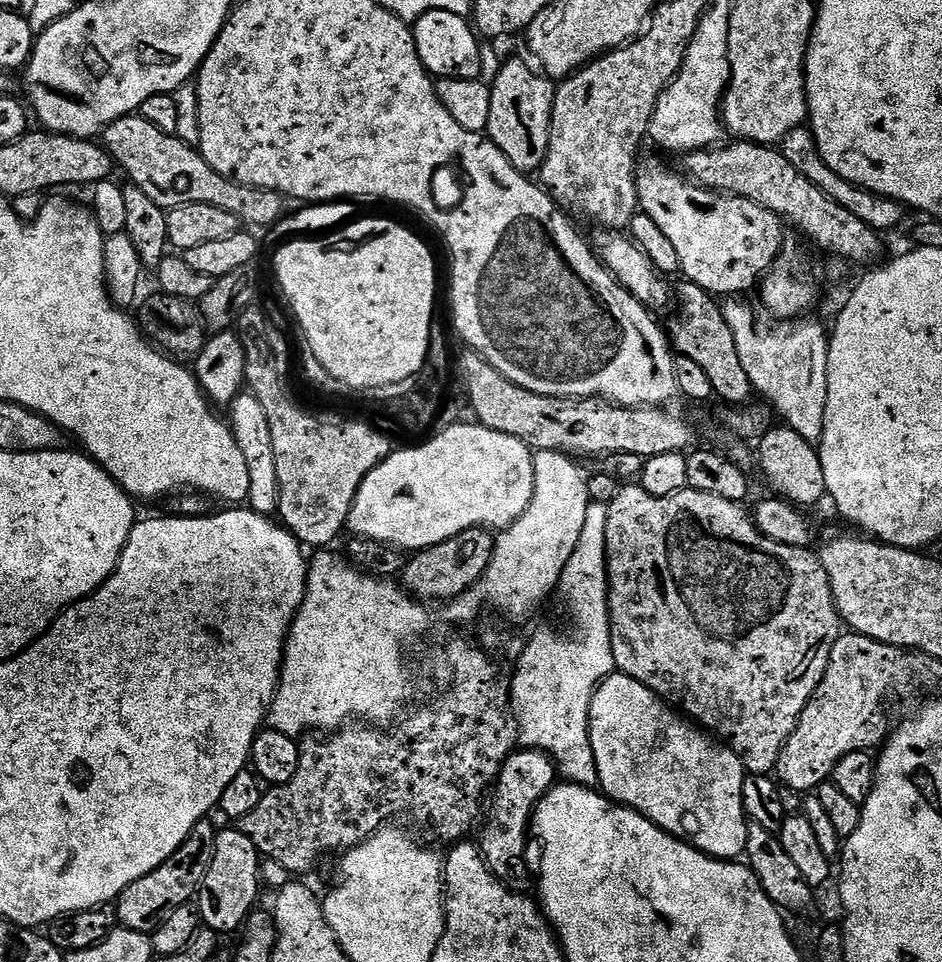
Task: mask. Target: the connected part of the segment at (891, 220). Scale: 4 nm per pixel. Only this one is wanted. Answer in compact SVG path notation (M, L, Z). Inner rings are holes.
M801 126L790 130L790 134L786 134L786 138L780 141L778 147L780 153L786 158L786 162L790 162L790 166L797 168L812 185L818 186L822 194L838 202L838 206L850 210L854 218L862 218L862 222L866 222L866 226L870 226L875 232L887 234L891 228L896 228L903 222L904 212L906 213L905 205L899 204L896 200L890 200L887 196L875 196L865 188L859 188L857 184L846 182L838 174L834 174L830 166L826 166L826 162L820 156L820 151L816 148L816 139L811 127Z

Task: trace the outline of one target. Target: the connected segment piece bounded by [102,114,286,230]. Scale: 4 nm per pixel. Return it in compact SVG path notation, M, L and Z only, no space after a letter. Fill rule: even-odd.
M139 114L115 120L104 129L102 140L113 161L118 165L119 171L121 168L128 175L127 179L136 184L138 190L142 190L142 194L146 194L166 210L186 206L190 202L206 202L206 206L218 206L222 210L230 210L230 214L234 214L234 218L238 218L241 225L265 230L279 224L285 215L286 200L279 192L271 192L265 188L251 188L228 180L215 172L193 145L171 132L158 130L158 126L146 122L146 118L142 118Z

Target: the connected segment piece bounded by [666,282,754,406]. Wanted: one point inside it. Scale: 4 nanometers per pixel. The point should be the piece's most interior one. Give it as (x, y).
(700, 332)

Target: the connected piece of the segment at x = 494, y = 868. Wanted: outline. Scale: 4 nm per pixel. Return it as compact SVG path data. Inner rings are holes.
M517 750L500 771L500 776L496 779L496 783L490 792L490 807L486 812L486 819L482 824L482 831L479 833L478 847L480 853L484 856L484 861L488 863L488 869L495 874L496 877L511 892L529 891L528 887L533 887L534 872L528 869L528 860L524 855L528 852L528 836L530 837L530 825L532 815L536 813L536 808L540 804L540 800L547 795L548 791L554 787L558 780L558 769L555 760L544 752L533 750Z

